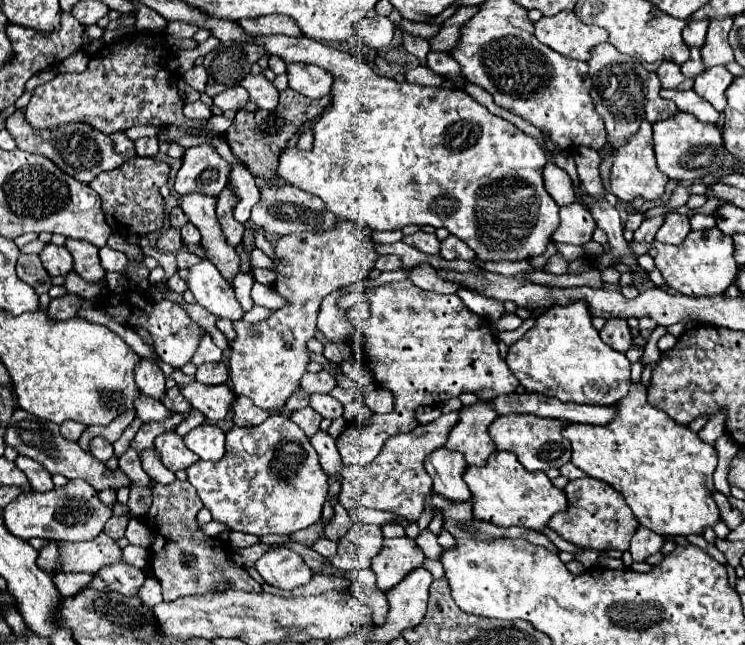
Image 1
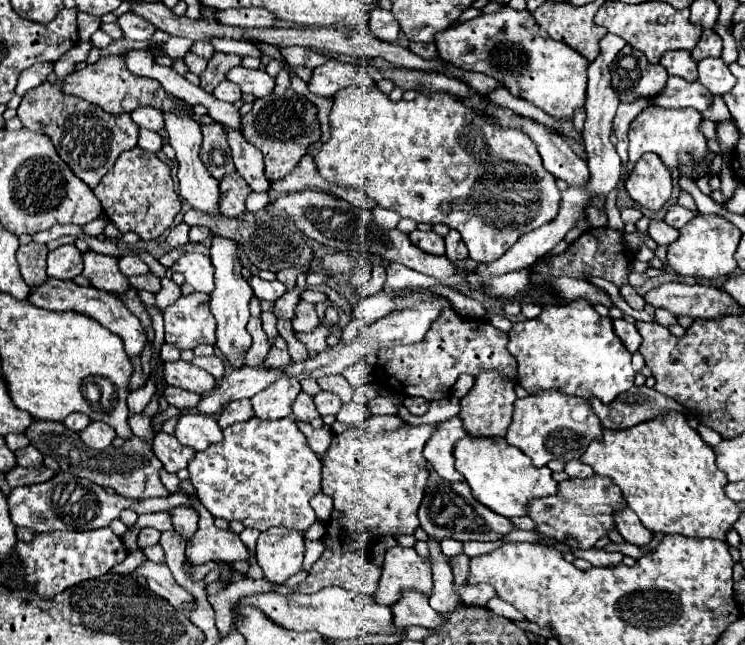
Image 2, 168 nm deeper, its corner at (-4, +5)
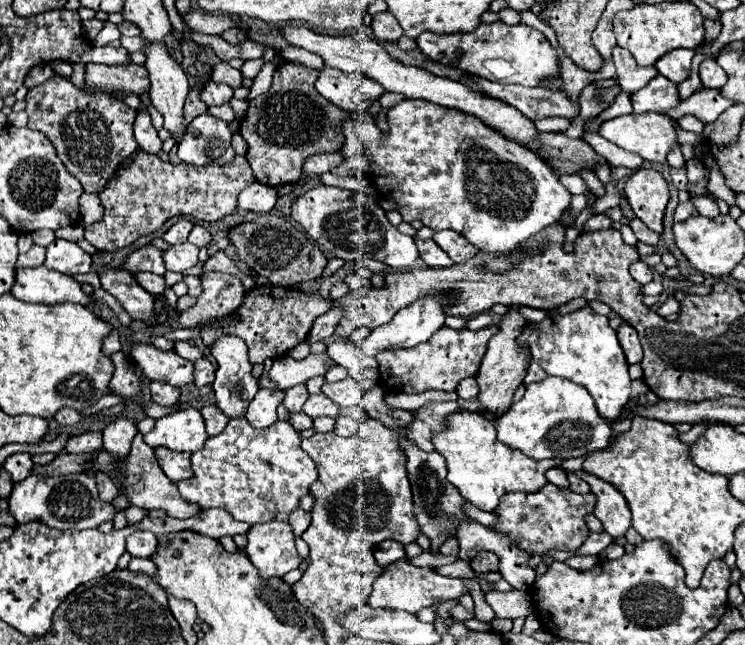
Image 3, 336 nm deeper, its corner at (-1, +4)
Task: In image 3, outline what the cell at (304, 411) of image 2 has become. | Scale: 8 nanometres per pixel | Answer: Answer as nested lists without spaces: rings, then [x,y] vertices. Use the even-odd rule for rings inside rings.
[[[304,383],[286,389],[286,391],[284,391],[284,405],[286,405],[286,409],[288,409],[290,413],[302,411],[302,405],[304,405],[304,401],[308,399],[308,395],[310,395],[310,393],[308,393],[308,389],[306,389]]]

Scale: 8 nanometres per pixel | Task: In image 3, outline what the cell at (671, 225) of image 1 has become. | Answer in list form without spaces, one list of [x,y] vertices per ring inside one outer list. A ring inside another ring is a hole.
[[[638,217],[630,219],[630,229],[634,231],[636,239],[642,241],[642,243],[646,243],[646,245],[656,245],[658,239],[660,239],[660,235],[658,235],[658,233],[652,233],[652,231],[650,231]]]

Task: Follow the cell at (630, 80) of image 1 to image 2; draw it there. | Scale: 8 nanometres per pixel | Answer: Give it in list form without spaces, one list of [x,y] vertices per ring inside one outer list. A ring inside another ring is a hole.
[[[625,46],[611,62],[611,84],[619,92],[621,102],[639,98],[657,98],[667,82],[667,70],[661,64],[651,64],[643,52]]]

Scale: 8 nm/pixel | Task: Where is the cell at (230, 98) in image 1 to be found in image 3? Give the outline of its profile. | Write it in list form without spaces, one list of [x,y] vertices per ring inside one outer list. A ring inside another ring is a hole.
[[[208,81],[204,85],[204,89],[200,89],[200,99],[206,103],[206,107],[224,105],[224,103],[228,103],[232,99],[232,87]]]

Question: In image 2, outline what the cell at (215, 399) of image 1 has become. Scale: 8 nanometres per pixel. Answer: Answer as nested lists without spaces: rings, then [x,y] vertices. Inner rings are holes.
[[[183,360],[165,362],[165,382],[171,386],[185,388],[189,392],[197,392],[197,394],[211,392],[217,386],[217,380],[211,374]]]

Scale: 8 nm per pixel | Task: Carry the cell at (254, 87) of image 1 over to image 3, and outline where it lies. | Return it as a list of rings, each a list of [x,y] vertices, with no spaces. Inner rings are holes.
[[[218,63],[212,67],[210,79],[216,83],[226,83],[230,87],[240,87],[242,85],[242,73],[234,69],[230,63]]]

